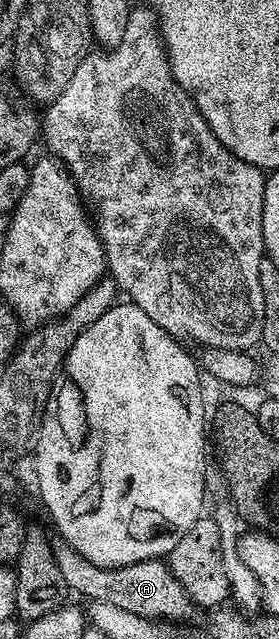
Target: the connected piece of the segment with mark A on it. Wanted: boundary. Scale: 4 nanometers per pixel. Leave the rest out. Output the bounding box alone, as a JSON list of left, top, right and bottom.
[49,536,172,619]

